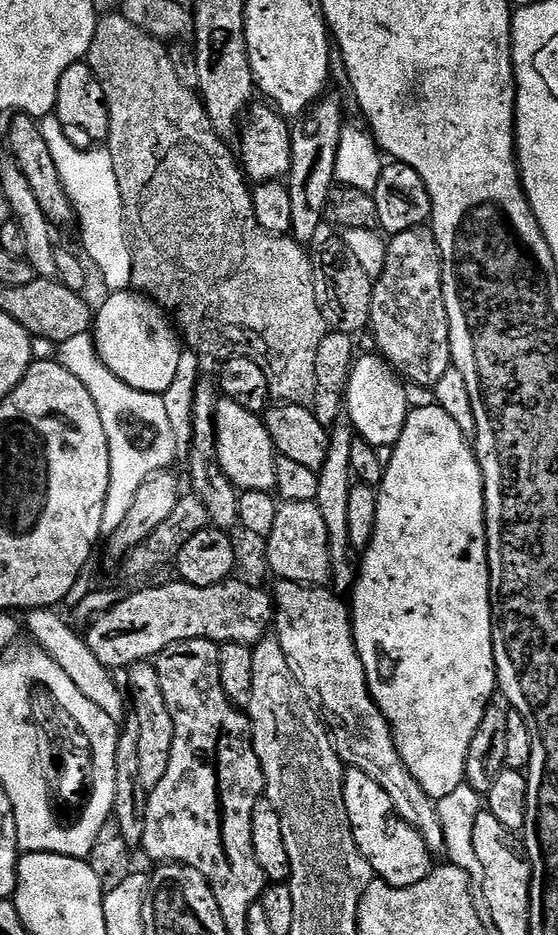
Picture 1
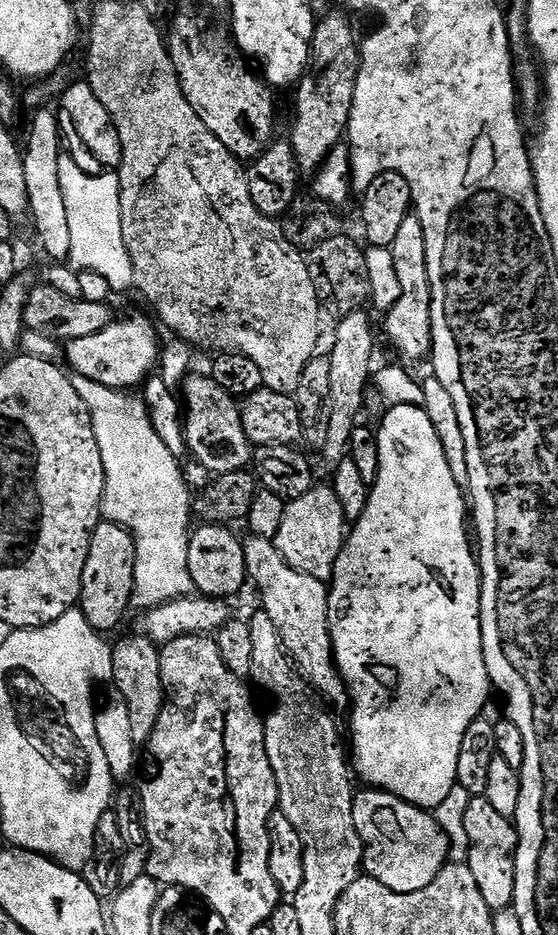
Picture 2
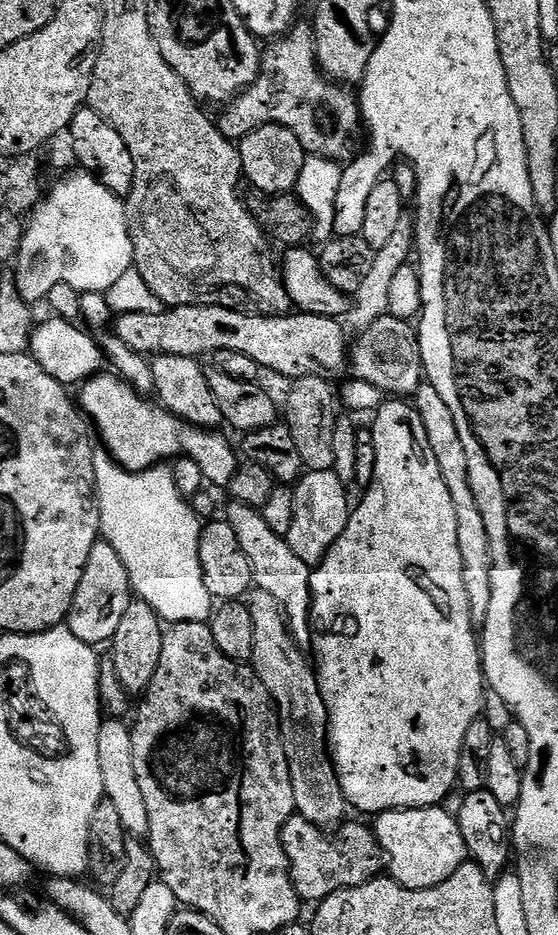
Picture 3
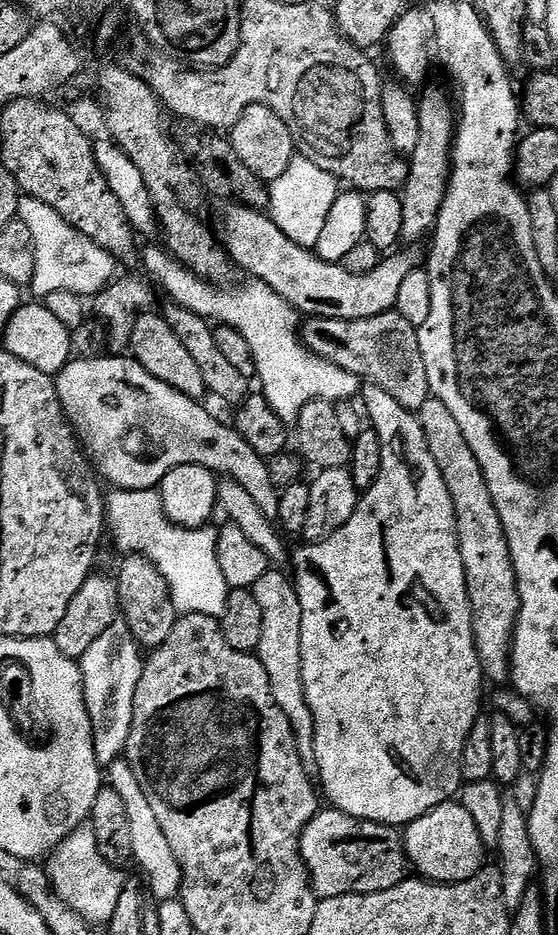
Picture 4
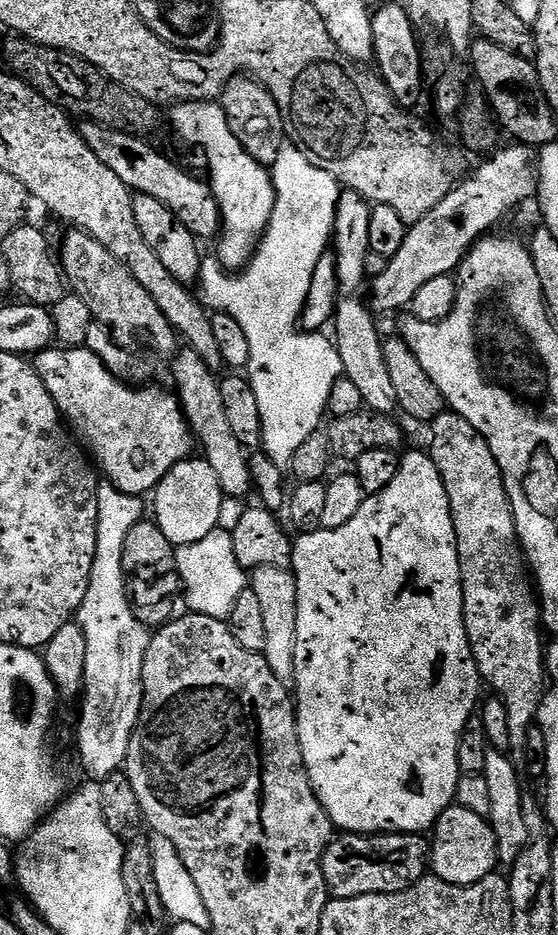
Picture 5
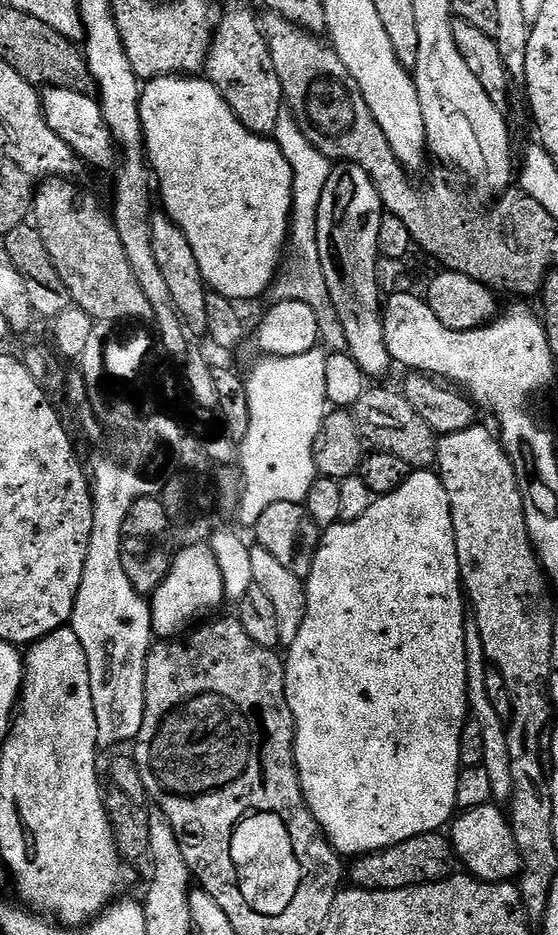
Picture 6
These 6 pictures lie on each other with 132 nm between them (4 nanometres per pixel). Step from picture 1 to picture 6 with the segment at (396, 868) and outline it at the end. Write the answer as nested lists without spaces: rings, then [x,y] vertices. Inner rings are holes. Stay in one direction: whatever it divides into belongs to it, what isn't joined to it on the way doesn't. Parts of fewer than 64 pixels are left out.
[[[495,803],[483,804],[477,808],[469,808],[461,811],[459,815],[451,821],[450,839],[452,841],[452,851],[455,859],[465,864],[467,871],[475,876],[478,880],[489,880],[491,884],[503,884],[512,882],[520,875],[520,851],[514,842],[512,825],[509,817],[499,812]]]

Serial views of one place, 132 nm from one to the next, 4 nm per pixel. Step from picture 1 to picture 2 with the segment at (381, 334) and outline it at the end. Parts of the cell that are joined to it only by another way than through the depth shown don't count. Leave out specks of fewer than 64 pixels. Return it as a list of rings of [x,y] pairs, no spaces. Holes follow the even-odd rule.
[[[411,212],[402,221],[401,229],[390,248],[394,254],[394,270],[402,292],[398,302],[385,313],[386,332],[395,348],[408,360],[418,360],[430,350],[434,325],[432,323],[432,291],[426,270],[425,231],[416,213]]]

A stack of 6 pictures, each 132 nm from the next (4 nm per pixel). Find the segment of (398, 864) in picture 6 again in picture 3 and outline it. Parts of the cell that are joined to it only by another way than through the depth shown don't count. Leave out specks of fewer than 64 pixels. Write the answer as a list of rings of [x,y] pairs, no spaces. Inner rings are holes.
[[[299,814],[285,822],[281,832],[284,853],[289,860],[289,876],[301,901],[319,902],[343,888],[362,886],[385,871],[386,857],[375,831],[364,824],[341,823],[334,835]]]

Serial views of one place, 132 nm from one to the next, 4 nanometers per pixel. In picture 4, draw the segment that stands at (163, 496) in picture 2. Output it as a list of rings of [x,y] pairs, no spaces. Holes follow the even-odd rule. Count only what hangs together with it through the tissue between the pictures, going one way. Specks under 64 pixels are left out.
[[[115,489],[106,498],[106,522],[110,536],[113,536],[121,553],[144,556],[154,562],[157,570],[166,578],[171,594],[172,605],[179,615],[190,613],[206,614],[207,617],[219,617],[226,610],[226,598],[230,591],[226,578],[222,578],[222,566],[218,566],[217,534],[212,526],[186,528],[169,520],[165,513],[159,491],[126,491]]]

